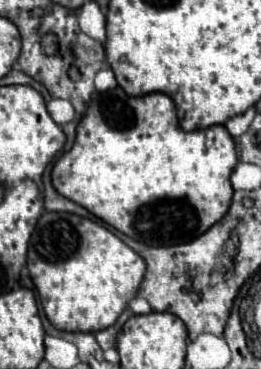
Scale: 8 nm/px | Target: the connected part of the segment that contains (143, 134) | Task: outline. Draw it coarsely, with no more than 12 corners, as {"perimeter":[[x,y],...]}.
{"perimeter":[[160,92],[96,94],[58,194],[148,246],[230,208],[236,144]]}

